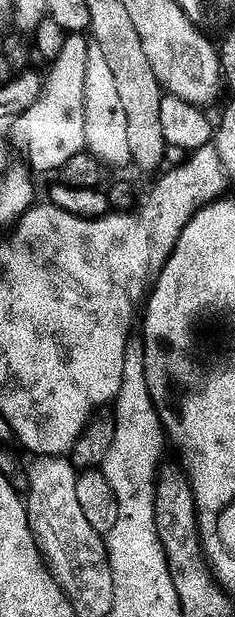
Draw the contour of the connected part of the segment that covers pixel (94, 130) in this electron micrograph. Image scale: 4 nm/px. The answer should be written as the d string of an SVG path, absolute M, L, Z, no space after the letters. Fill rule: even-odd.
M89 42L86 53L86 81L82 105L84 112L84 128L86 129L85 148L100 158L101 163L112 167L129 166L132 163L129 135L126 133L126 112L122 106L125 92L120 91L114 82L112 71L108 67L102 49L98 49L95 42ZM112 166L112 167L111 167Z

